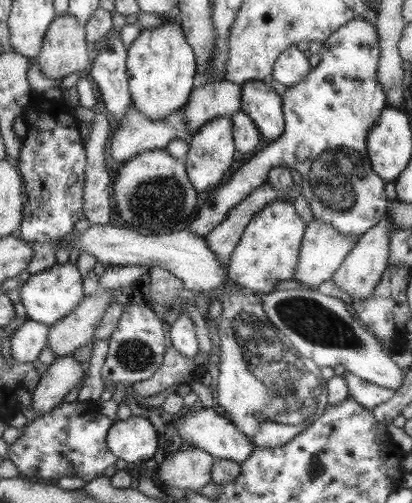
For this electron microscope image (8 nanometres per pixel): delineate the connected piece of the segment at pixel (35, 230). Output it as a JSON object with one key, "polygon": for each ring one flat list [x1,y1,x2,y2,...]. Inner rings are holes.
{"polygon":[[34,93,23,113,28,127,24,147,18,157,18,168,26,182,25,219,18,234,35,248,35,257,27,271,32,275,43,273,57,263,55,248,59,238,73,232,75,223,85,217,86,169,88,155,86,141,81,138,80,121,71,114,63,101,47,100]]}

